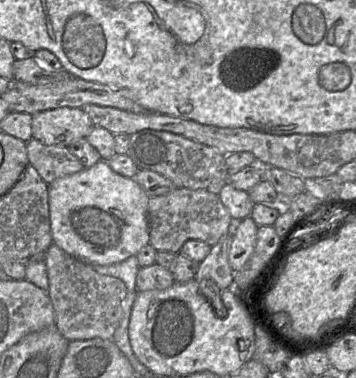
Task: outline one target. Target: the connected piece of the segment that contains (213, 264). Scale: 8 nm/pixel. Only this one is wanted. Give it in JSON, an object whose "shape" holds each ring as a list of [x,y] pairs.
{"shape":[[[234,219],[233,226],[229,232],[222,236],[220,240],[211,247],[210,253],[199,263],[198,270],[193,278],[197,283],[200,283],[204,279],[210,279],[216,283],[219,289],[223,291],[228,287],[233,287],[234,271],[231,269],[228,263],[228,251],[234,235]]]}

